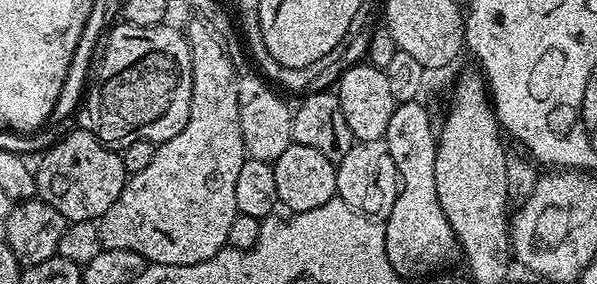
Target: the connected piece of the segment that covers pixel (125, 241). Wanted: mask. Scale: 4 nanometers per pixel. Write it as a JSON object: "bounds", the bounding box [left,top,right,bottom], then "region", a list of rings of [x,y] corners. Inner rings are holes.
{"bounds":[97,19,247,266],"region":[[[192,19],[187,24],[187,39],[193,55],[193,114],[175,138],[157,145],[155,158],[151,158],[147,170],[134,172],[126,179],[119,198],[111,202],[111,210],[103,213],[97,224],[102,249],[135,250],[135,254],[143,254],[149,264],[187,266],[215,258],[215,254],[229,244],[231,222],[235,222],[239,214],[235,181],[239,178],[239,170],[243,170],[247,153],[241,129],[243,96],[237,93],[238,69],[230,57],[221,55],[216,40]]]}

